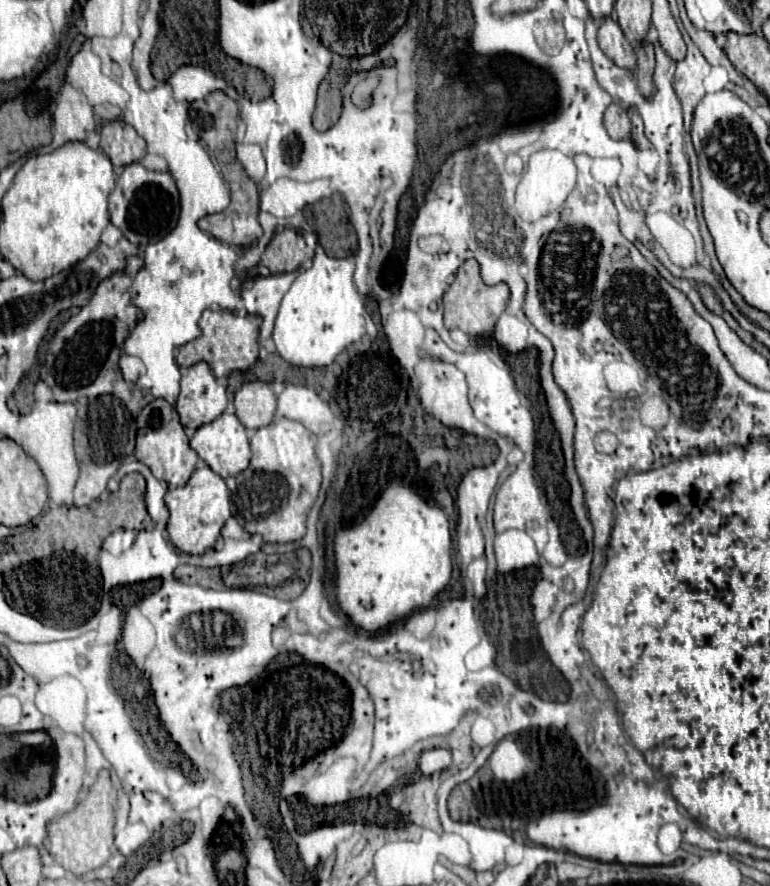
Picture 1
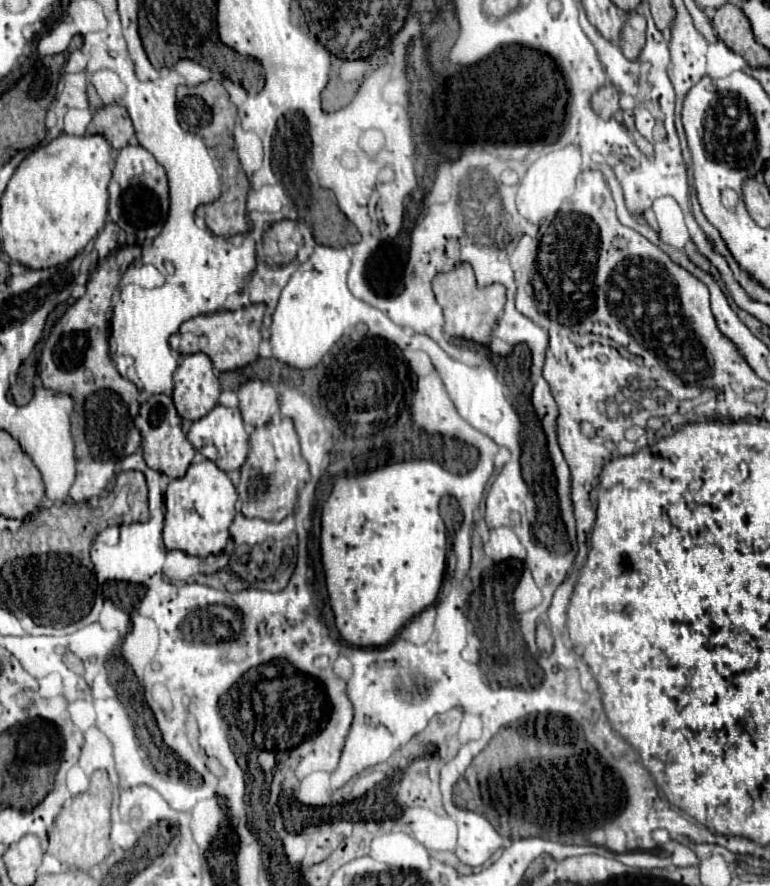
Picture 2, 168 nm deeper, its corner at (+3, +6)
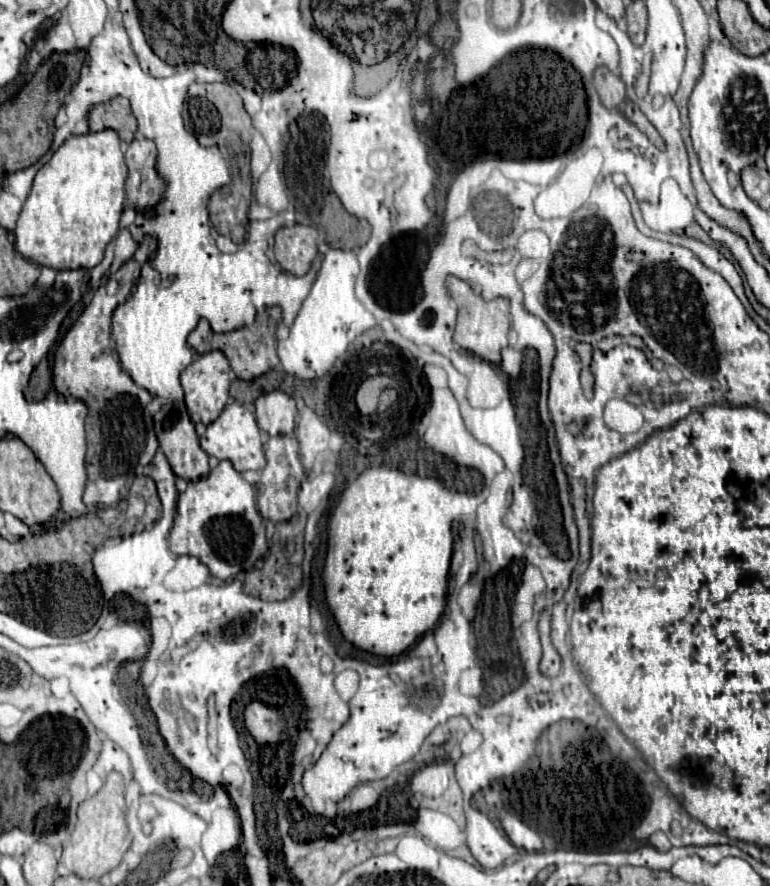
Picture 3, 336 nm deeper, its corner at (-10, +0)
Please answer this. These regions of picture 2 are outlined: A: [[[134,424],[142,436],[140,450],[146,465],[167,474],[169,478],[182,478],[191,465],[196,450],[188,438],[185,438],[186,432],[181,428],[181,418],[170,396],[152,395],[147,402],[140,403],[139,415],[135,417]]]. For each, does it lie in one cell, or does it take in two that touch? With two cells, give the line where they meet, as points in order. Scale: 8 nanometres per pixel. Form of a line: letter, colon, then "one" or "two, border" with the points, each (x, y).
A: one

